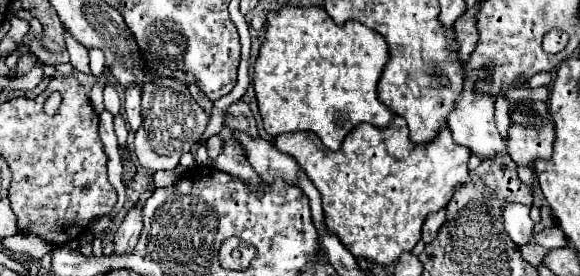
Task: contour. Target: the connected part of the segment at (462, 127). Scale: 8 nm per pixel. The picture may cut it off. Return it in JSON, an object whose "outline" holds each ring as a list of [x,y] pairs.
{"outline":[[[467,70],[465,74],[465,82],[463,82],[463,90],[461,96],[457,98],[455,110],[447,116],[447,124],[453,132],[453,140],[469,146],[473,154],[477,154],[481,160],[485,158],[495,158],[499,152],[507,152],[505,148],[505,140],[501,138],[501,134],[495,128],[495,120],[493,120],[493,104],[495,98],[491,98],[491,94],[481,94],[477,90],[477,84],[481,80],[489,80],[489,72],[487,70]]]}

